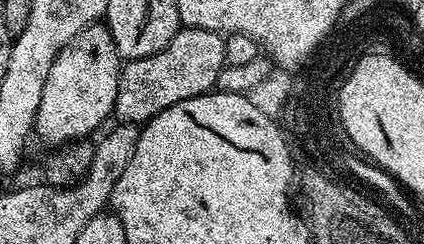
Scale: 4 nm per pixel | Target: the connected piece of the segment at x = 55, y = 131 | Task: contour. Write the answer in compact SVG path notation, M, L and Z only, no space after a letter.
M95 23L80 31L59 51L52 63L52 71L48 71L48 79L44 79L44 95L40 95L40 107L34 120L33 132L36 137L38 133L44 144L57 147L66 144L67 141L89 138L93 129L101 130L107 124L106 116L109 118L114 111L119 72L120 58L116 51L116 43L112 43L112 35L107 31L105 24Z

